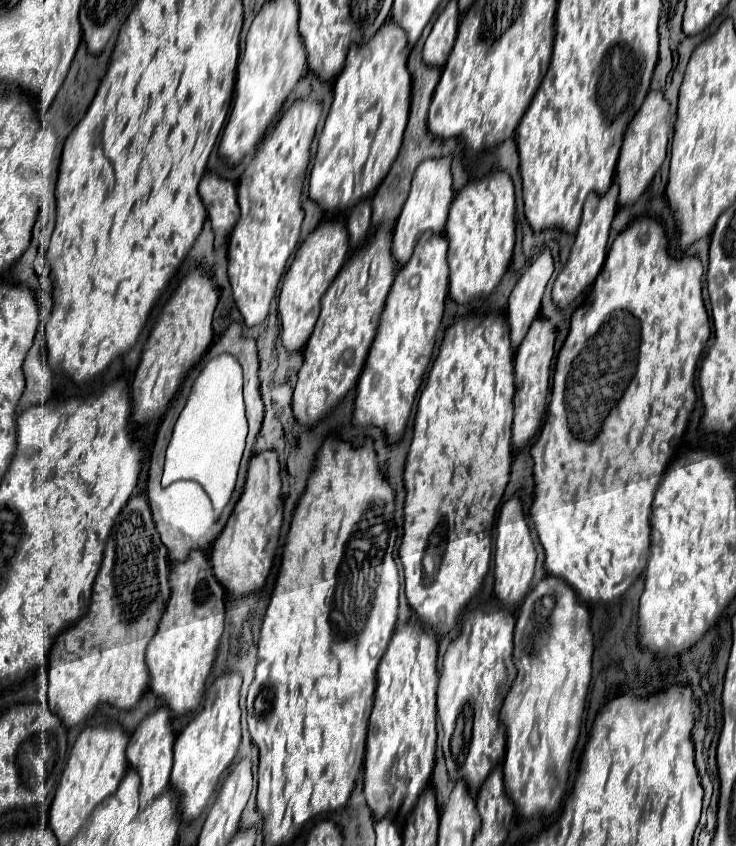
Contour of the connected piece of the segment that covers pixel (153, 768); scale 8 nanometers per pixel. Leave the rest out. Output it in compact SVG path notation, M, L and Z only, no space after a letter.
M160 707L152 715L148 715L134 731L126 757L128 763L138 771L142 785L140 785L140 809L144 809L148 803L152 803L158 795L162 795L168 789L170 781L170 771L172 771L172 747L174 747L174 731L170 725L170 711L166 707Z

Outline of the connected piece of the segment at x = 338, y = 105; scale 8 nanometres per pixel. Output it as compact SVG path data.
M386 21L382 29L364 45L352 45L346 57L346 65L334 83L334 103L326 117L322 135L318 139L316 159L310 171L310 189L308 197L326 211L348 211L352 205L364 197L372 197L386 173L390 171L400 145L402 135L408 123L410 109L410 73L406 69L408 61L408 43L406 33L394 21Z

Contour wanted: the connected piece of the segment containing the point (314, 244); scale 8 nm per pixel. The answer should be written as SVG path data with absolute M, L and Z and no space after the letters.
M324 219L300 245L296 257L284 277L278 297L278 313L282 319L282 343L288 351L302 351L312 335L316 319L320 315L320 299L342 269L348 257L348 231L338 219Z

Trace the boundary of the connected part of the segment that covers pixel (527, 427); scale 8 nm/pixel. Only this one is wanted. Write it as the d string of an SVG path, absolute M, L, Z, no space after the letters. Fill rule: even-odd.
M538 317L528 335L524 337L522 345L516 351L514 359L514 377L516 377L516 397L514 397L514 425L512 425L512 445L514 449L524 447L534 433L540 429L544 413L546 413L546 397L548 397L548 383L550 383L550 365L554 357L554 341L556 333L548 319Z

